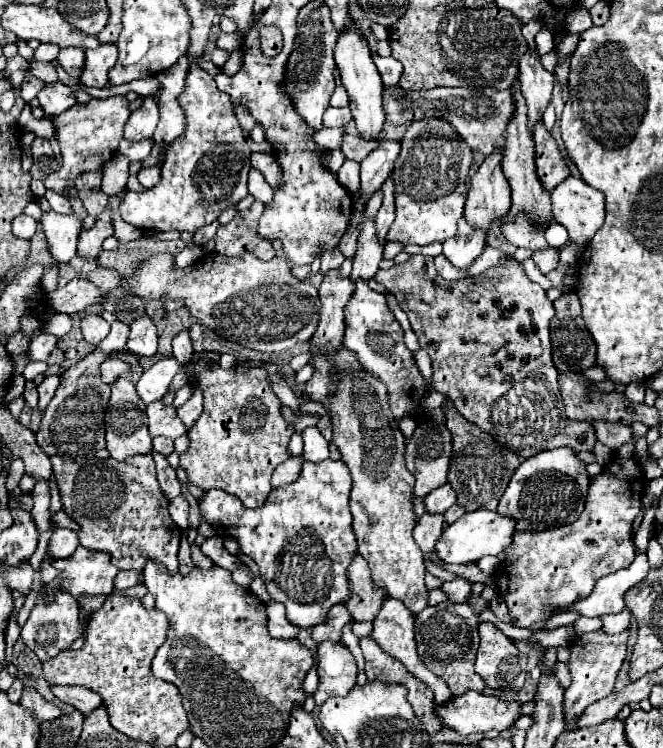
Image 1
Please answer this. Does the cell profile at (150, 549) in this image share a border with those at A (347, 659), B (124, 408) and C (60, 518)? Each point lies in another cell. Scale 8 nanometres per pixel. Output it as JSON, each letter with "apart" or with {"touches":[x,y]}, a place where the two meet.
{"A":"apart","B":{"touches":[129,457]},"C":{"touches":[72,519]}}

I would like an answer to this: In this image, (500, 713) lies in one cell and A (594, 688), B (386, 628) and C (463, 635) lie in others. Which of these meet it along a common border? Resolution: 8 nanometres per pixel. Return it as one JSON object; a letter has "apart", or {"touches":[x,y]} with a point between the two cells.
{"A":"apart","B":{"touches":[446,704]},"C":{"touches":[467,691]}}

